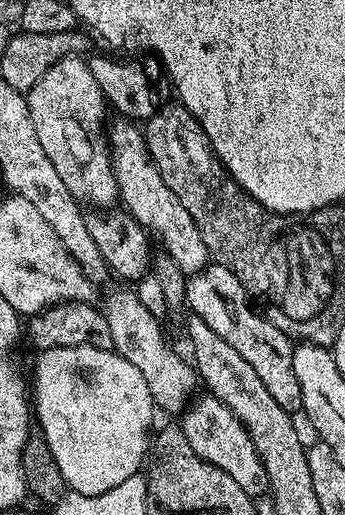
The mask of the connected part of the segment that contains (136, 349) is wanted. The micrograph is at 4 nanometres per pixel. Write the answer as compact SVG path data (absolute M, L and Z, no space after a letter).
M131 289L114 291L109 296L108 303L102 306L102 313L110 324L112 349L126 360L130 360L130 364L134 364L138 372L142 372L142 377L150 388L153 403L159 409L161 406L168 414L183 415L197 393L195 390L196 386L198 387L198 375L193 363L187 357L184 359L164 339L164 330L160 327L161 319L155 318L146 308L146 304L142 304L140 297Z

